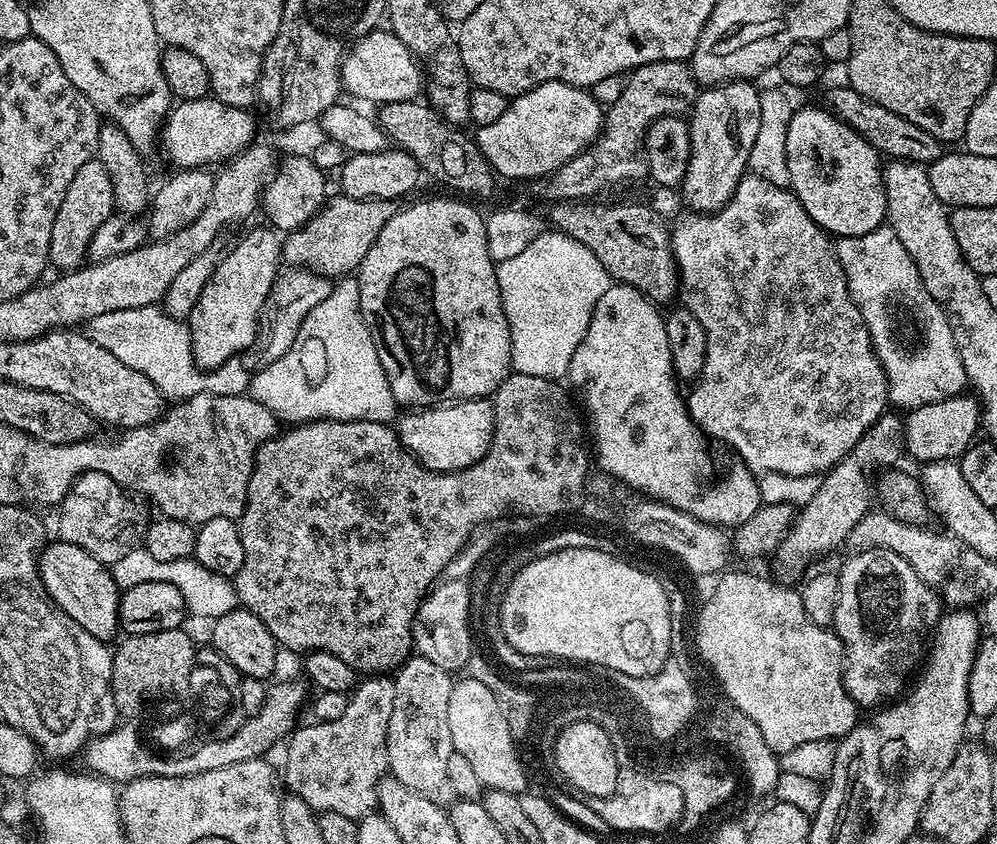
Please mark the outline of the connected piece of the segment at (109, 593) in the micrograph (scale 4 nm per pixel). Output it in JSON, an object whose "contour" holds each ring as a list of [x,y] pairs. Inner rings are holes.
{"contour":[[[59,538],[53,539],[53,544],[45,543],[38,556],[38,567],[40,577],[44,583],[44,591],[50,594],[50,598],[66,613],[78,626],[82,626],[91,636],[95,636],[101,642],[108,642],[108,639],[118,629],[118,613],[120,611],[120,593],[115,578],[111,571],[104,569],[104,560],[99,556],[92,556],[85,548],[71,544]]]}

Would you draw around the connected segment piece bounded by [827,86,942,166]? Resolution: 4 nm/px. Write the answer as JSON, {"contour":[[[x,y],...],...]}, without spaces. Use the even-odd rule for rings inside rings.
{"contour":[[[851,86],[843,87],[834,89],[828,96],[827,103],[831,111],[859,133],[863,140],[870,142],[877,152],[894,160],[909,160],[925,166],[933,164],[942,155],[942,141],[934,138],[934,134],[926,134],[922,126],[906,122],[906,118],[886,110],[886,106],[878,106],[872,100],[865,100]]]}

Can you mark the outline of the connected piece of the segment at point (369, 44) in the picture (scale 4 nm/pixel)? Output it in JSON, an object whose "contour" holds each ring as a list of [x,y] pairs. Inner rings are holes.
{"contour":[[[390,30],[379,31],[363,33],[347,49],[344,59],[340,61],[340,83],[343,91],[360,100],[373,100],[376,106],[399,100],[415,101],[422,92],[421,65],[412,51]]]}

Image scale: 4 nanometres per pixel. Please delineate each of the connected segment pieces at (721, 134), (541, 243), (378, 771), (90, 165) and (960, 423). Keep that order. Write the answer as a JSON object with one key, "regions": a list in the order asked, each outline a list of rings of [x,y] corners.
{"regions":[[[[752,80],[714,84],[705,87],[691,105],[688,160],[684,164],[684,177],[680,179],[678,193],[685,206],[693,208],[693,213],[711,214],[721,208],[746,175],[760,118],[761,91],[754,85]]],[[[544,230],[522,254],[498,264],[496,281],[512,335],[511,367],[522,374],[567,377],[574,350],[592,321],[594,306],[610,283],[602,262],[564,231]]],[[[376,674],[364,678],[357,683],[349,695],[346,714],[342,718],[311,722],[305,728],[297,727],[287,737],[288,757],[284,760],[282,780],[288,783],[288,792],[302,799],[317,813],[333,812],[359,818],[368,815],[377,807],[376,789],[380,781],[389,775],[388,766],[388,731],[390,730],[390,714],[394,714],[394,698],[396,682],[391,675]]],[[[94,158],[81,166],[78,174],[74,174],[70,181],[70,186],[66,186],[66,198],[62,198],[62,206],[58,206],[54,230],[50,234],[49,261],[53,265],[68,264],[75,256],[82,255],[87,250],[88,243],[97,239],[98,228],[113,215],[115,202],[112,179],[104,163],[99,158]]],[[[972,394],[952,396],[949,400],[939,400],[933,404],[917,404],[909,412],[912,413],[902,420],[902,448],[919,462],[961,457],[977,439],[976,432],[978,434],[981,427],[980,405]]]]}

